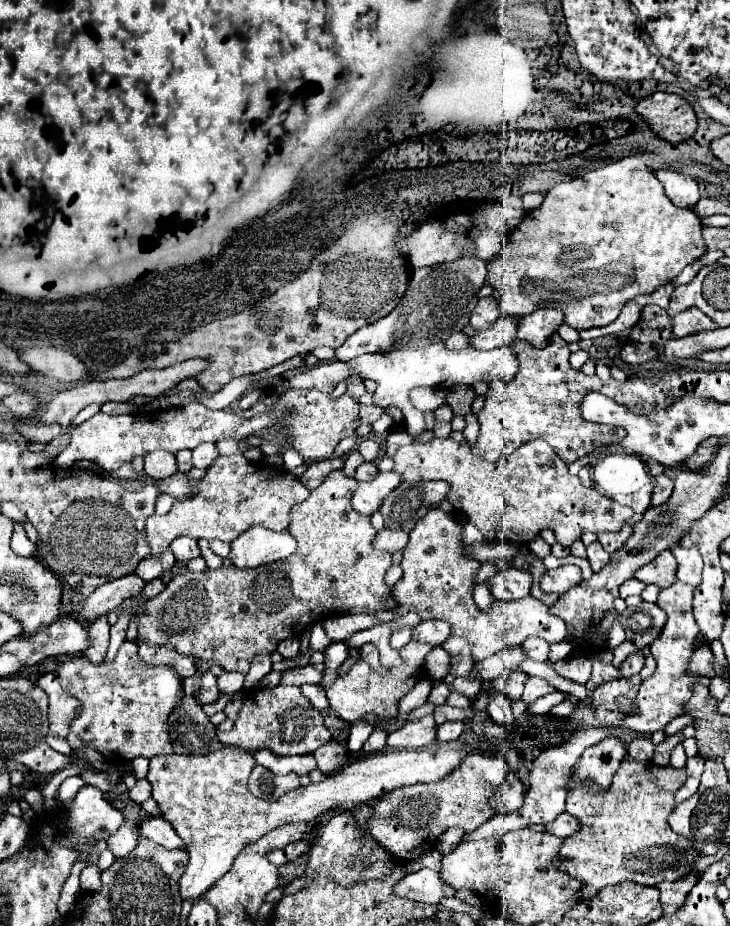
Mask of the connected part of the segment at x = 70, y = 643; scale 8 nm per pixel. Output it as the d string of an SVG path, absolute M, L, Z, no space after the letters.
M60 615L58 621L54 621L52 625L40 627L40 631L34 637L14 637L2 649L20 655L20 659L26 665L36 665L48 657L84 653L90 647L90 643L92 639L88 631L78 621Z

